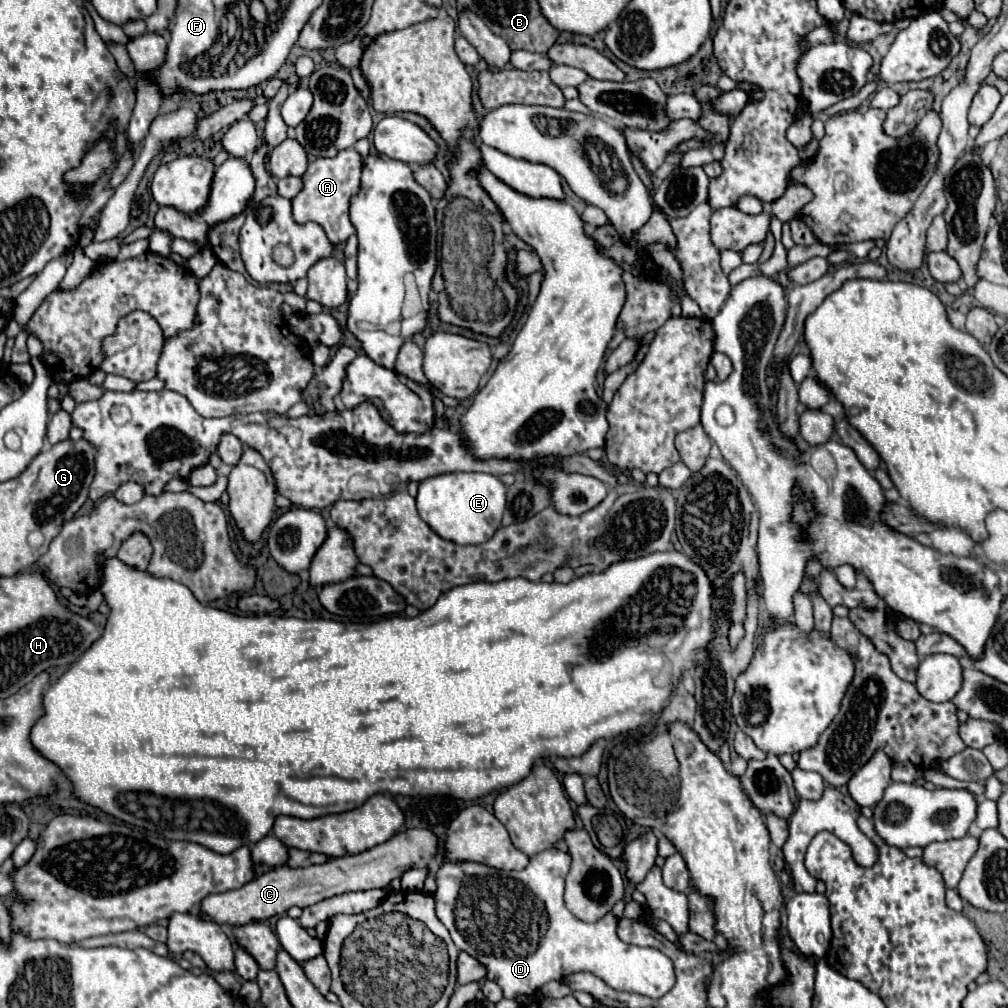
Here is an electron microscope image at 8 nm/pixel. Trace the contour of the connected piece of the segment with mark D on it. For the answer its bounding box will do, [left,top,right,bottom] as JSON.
[436,848,674,998]

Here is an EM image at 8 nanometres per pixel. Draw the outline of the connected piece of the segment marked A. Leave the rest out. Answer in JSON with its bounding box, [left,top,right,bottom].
[292,148,362,244]

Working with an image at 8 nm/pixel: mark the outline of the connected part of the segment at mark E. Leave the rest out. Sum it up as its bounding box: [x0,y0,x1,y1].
[416,472,507,544]

